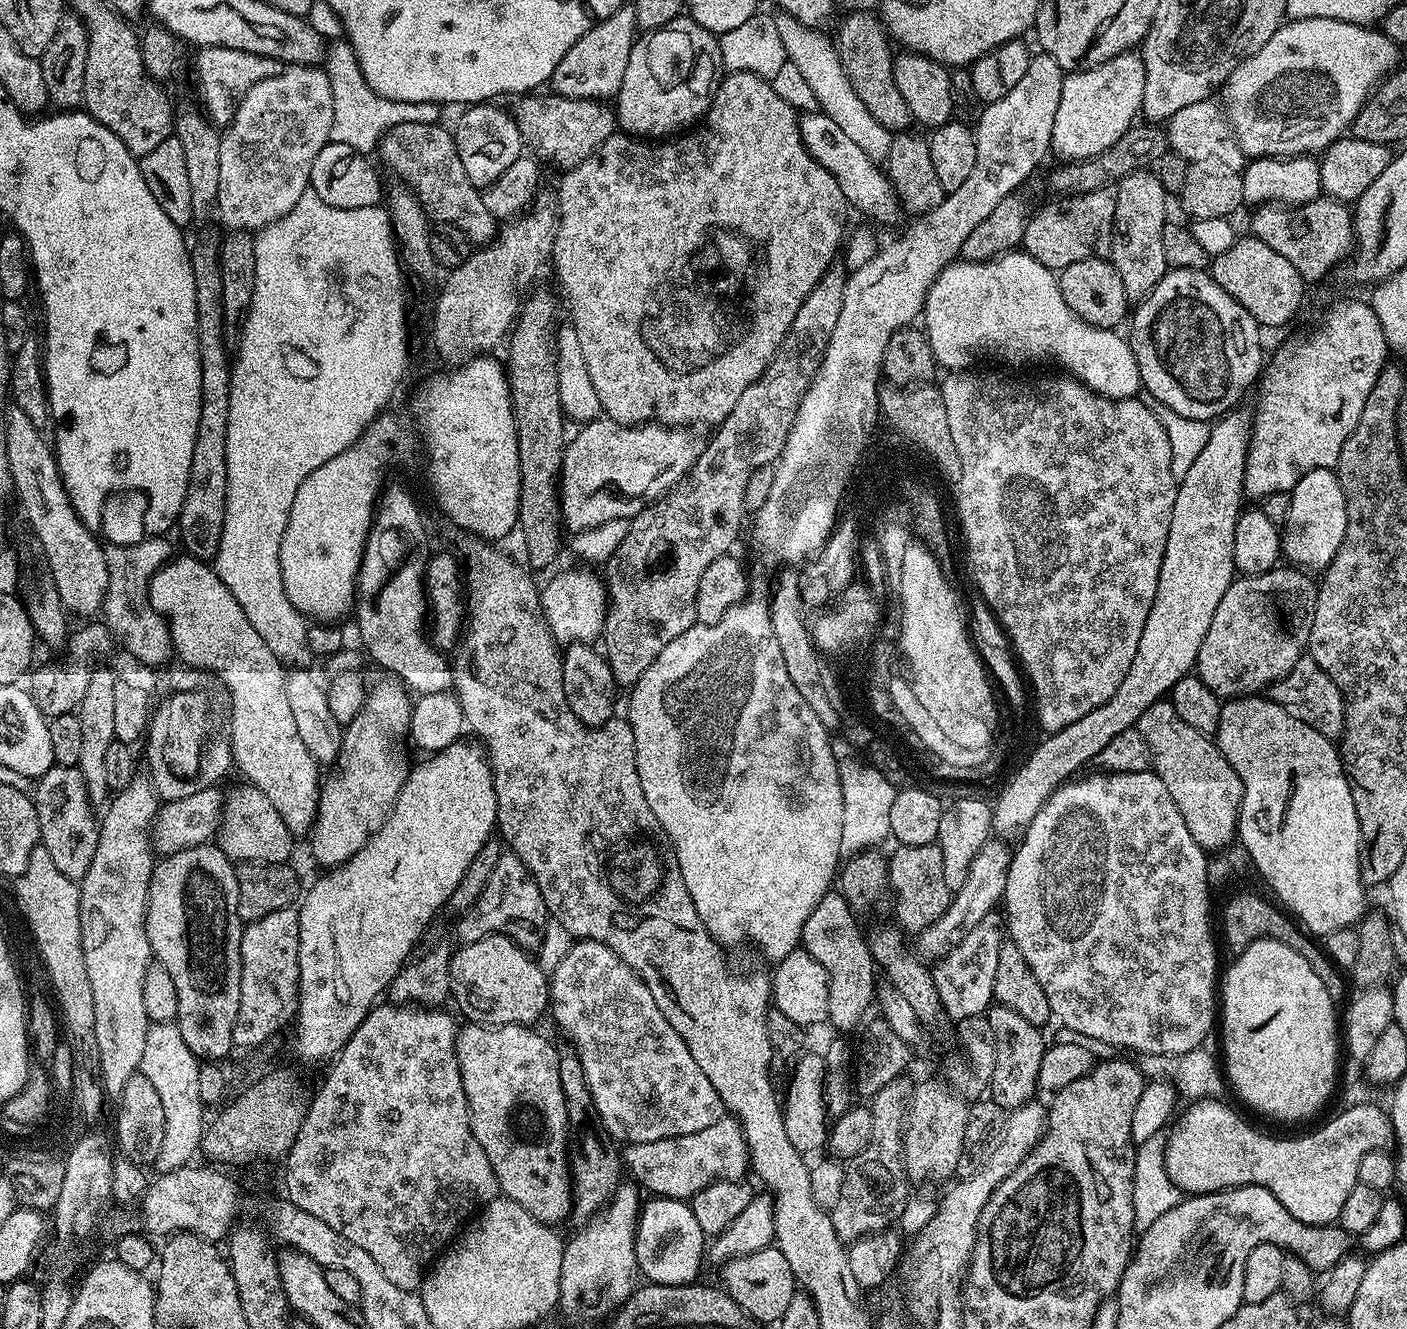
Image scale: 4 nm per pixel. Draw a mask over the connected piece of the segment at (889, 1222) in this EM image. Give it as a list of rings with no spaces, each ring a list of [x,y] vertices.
[[[908,1074],[886,1082],[876,1096],[871,1097],[872,1127],[870,1142],[852,1160],[847,1161],[838,1202],[830,1209],[834,1234],[845,1242],[861,1240],[875,1232],[891,1229],[899,1221],[910,1199],[910,1181],[904,1168],[903,1142],[905,1120],[914,1080]]]

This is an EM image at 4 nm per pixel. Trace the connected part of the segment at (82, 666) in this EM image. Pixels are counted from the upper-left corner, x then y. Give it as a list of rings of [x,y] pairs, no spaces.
[[[96,622],[85,623],[88,624],[85,628],[80,628],[77,632],[75,629],[69,635],[66,645],[69,656],[65,660],[60,660],[57,664],[44,664],[31,673],[31,676],[33,675],[32,684],[30,683],[32,700],[45,717],[61,716],[67,712],[75,713],[80,707],[82,698],[86,694],[86,686],[92,677],[93,665],[88,664],[88,660],[94,659],[99,652],[110,651],[112,644],[114,648],[114,637],[108,631],[108,625],[103,622],[92,623]]]

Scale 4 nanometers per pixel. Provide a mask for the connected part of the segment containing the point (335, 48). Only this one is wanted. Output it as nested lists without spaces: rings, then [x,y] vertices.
[[[345,39],[331,41],[325,49],[324,69],[330,78],[334,119],[331,122],[331,143],[352,146],[368,154],[379,145],[380,137],[402,122],[437,123],[441,105],[434,103],[398,102],[377,94],[366,82],[353,48]]]

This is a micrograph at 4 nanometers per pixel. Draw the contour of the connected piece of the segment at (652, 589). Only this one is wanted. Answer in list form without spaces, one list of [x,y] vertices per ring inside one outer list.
[[[833,262],[826,274],[818,278],[814,290],[810,290],[802,306],[798,306],[798,314],[794,314],[794,322],[786,338],[778,346],[774,358],[768,363],[768,369],[754,383],[746,386],[742,398],[738,398],[734,410],[730,410],[728,417],[713,431],[716,433],[713,434],[712,441],[710,438],[705,443],[701,456],[694,462],[687,476],[656,503],[631,518],[626,538],[622,538],[622,546],[618,546],[618,550],[603,565],[602,579],[608,593],[608,613],[604,615],[602,633],[603,651],[617,685],[635,684],[636,679],[648,669],[650,662],[654,662],[654,658],[658,658],[658,654],[662,654],[662,650],[666,650],[666,646],[674,642],[674,638],[686,634],[686,630],[697,623],[698,582],[702,582],[702,573],[706,566],[710,566],[710,562],[714,562],[714,558],[729,555],[733,551],[732,543],[739,538],[740,527],[744,524],[744,516],[746,517],[744,498],[750,474],[754,474],[754,470],[759,468],[775,465],[786,446],[790,426],[794,426],[796,421],[798,406],[824,361],[830,334],[834,334],[834,325],[842,315],[842,302],[849,275],[843,263]]]

